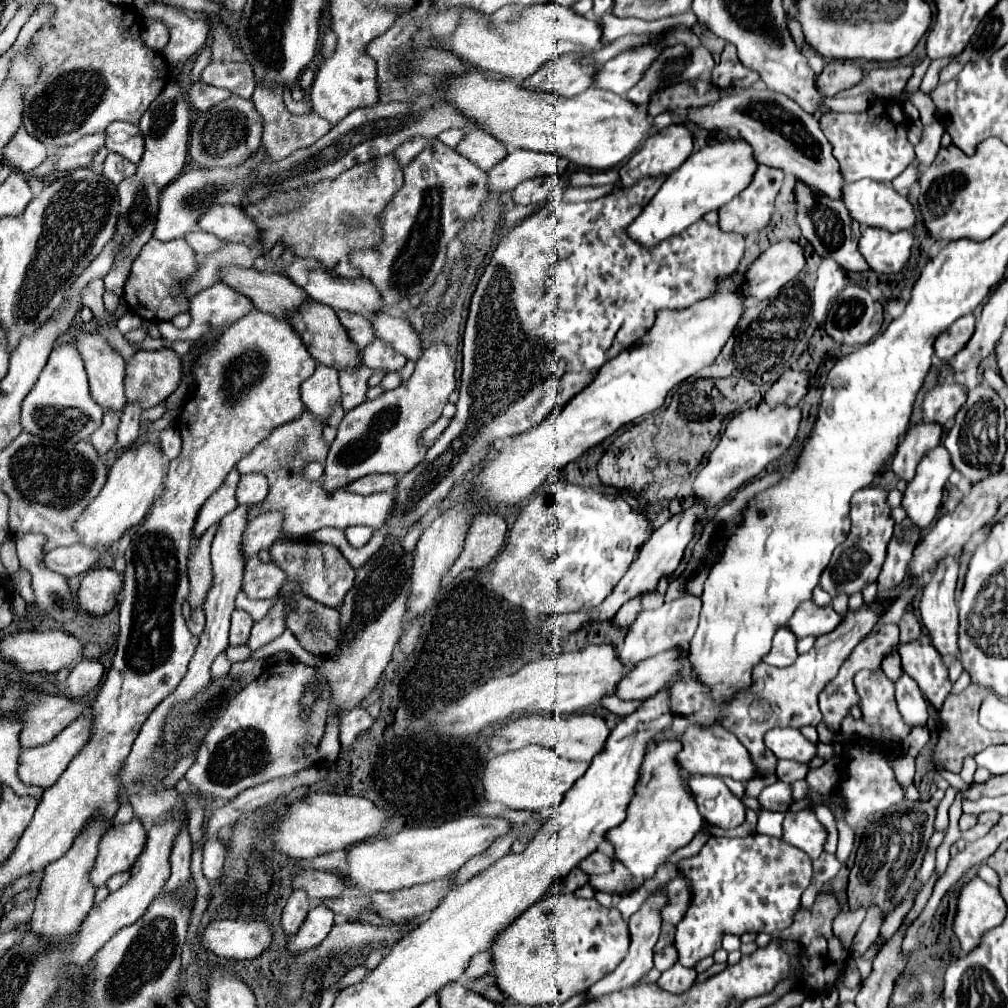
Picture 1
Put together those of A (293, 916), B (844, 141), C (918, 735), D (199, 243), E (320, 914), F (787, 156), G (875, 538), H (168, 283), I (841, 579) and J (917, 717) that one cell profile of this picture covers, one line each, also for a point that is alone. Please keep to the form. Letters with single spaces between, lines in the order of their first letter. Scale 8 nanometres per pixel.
A
B
C
D
E
F
G I
H
J

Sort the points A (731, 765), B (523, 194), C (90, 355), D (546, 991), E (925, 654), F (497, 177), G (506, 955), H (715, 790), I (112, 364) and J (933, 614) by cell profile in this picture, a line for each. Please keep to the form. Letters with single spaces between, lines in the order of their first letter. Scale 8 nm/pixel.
A
B
C I
D G
E
F
H
J

